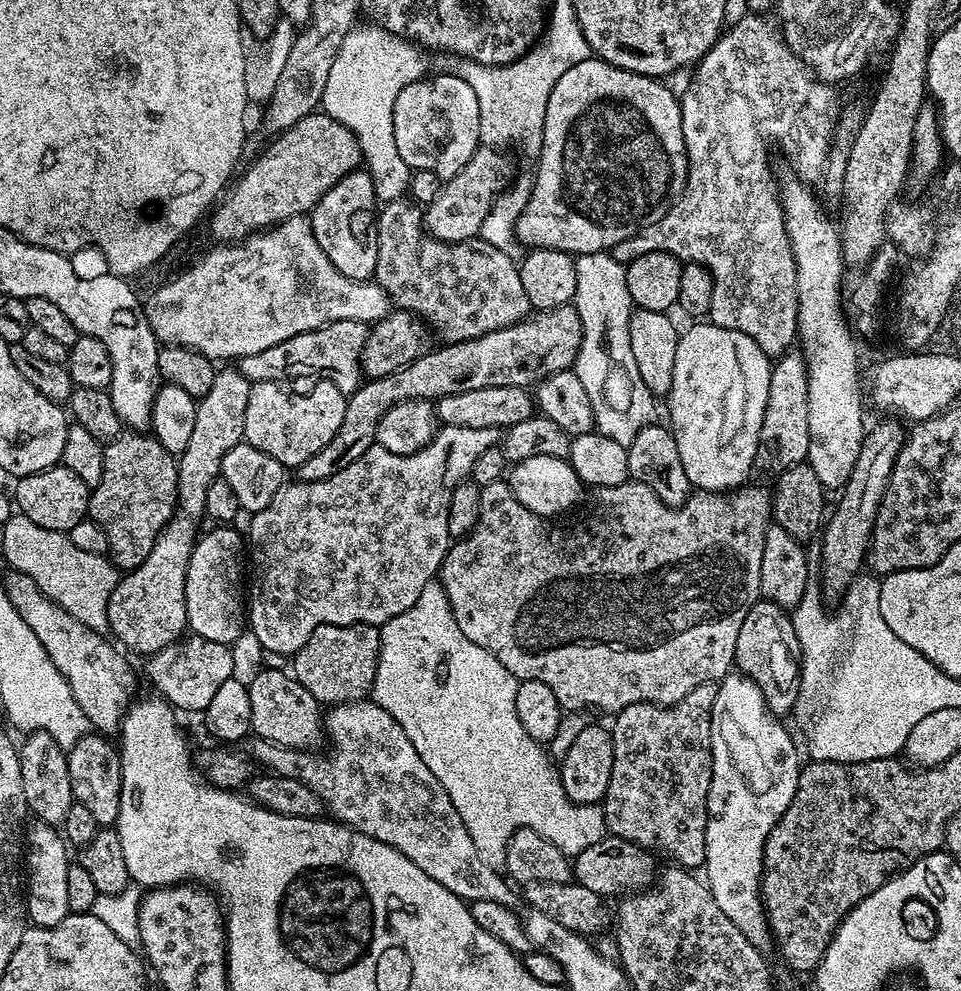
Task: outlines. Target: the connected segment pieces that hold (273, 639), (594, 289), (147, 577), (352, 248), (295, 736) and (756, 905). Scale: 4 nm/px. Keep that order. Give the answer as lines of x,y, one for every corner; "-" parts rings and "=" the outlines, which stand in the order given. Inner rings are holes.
443,425
437,431
436,437
422,450
414,454
390,454
390,450
373,446
358,458
358,462
350,462
346,470
338,470
338,474
330,474
330,478
321,480
293,479
294,482
284,483
270,498
270,506
266,510
258,510
252,513
252,521
246,533
246,548
250,553
250,599
246,604
246,620
251,631
255,632
258,642
262,642
265,653
273,652
285,658
296,655
302,646
306,646
306,638
318,630
323,624
334,626
346,626
347,624
375,624
387,626
391,624
398,614
410,610
414,602
418,602
418,594
426,590
426,586
433,583
434,577
439,573
444,559
450,547
448,535
448,511
450,510
450,494
454,486
469,479
472,475
472,467
488,447
499,445
502,440
501,429
498,428
463,428
462,426
=
611,251
595,252
575,257
576,299
579,317
582,318
582,346
574,371
578,382
590,398
595,431
625,446
634,442
634,434
657,419
657,397
642,382
638,362
630,350
630,318
634,305
626,286
626,265
613,258
=
224,366
217,371
210,391
196,401
190,446
178,458
176,514
162,530
154,550
146,554
146,562
125,571
110,596
108,628
129,653
141,652
142,657
148,658
185,635
188,628
186,570
198,539
196,527
205,519
206,490
210,482
221,479
222,458
244,440
246,401
250,399
252,386
239,367
=
355,170
347,172
322,198
310,213
314,238
318,238
318,246
334,262
334,266
343,276
351,280
371,281
376,274
376,263
378,262
378,238
376,237
376,217
378,201
374,194
374,182
370,182
370,174
367,170
=
264,666
247,686
252,732
259,739
301,750
317,747
315,744
322,740
322,708
314,694
299,684
295,676
278,668
=
733,670
716,684
716,697
714,698
714,710
712,711
712,781
710,782
710,794
708,795
706,858
702,865
702,872
705,872
703,875
706,877
707,886
713,892
713,898
715,902
718,902
719,909
734,922
735,926
742,930
742,934
750,940
754,947
761,950
767,949
767,944
769,947
773,943
772,932
768,928
768,915
764,912
764,899
760,896
760,875
764,873
766,838
770,834
770,830
774,830
778,818
782,818
782,814
786,814
786,810
794,798
794,790
798,790
798,778
802,767
802,759
800,760
799,754
796,753
796,744
792,741
792,736
788,733
788,728
784,723
785,721
781,717
776,716
769,710
762,690
758,690
758,686
743,672

